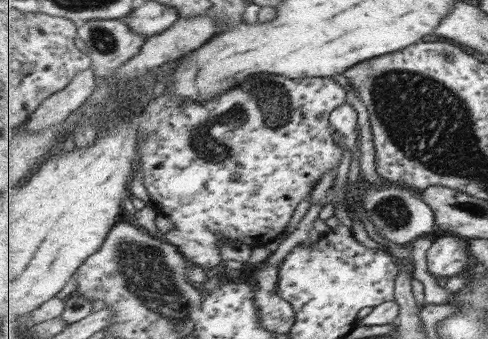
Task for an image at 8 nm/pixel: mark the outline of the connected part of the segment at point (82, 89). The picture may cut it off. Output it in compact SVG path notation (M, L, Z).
M92 68L80 71L70 85L48 97L25 124L29 131L44 131L58 125L86 106L88 97L96 89L96 76Z

